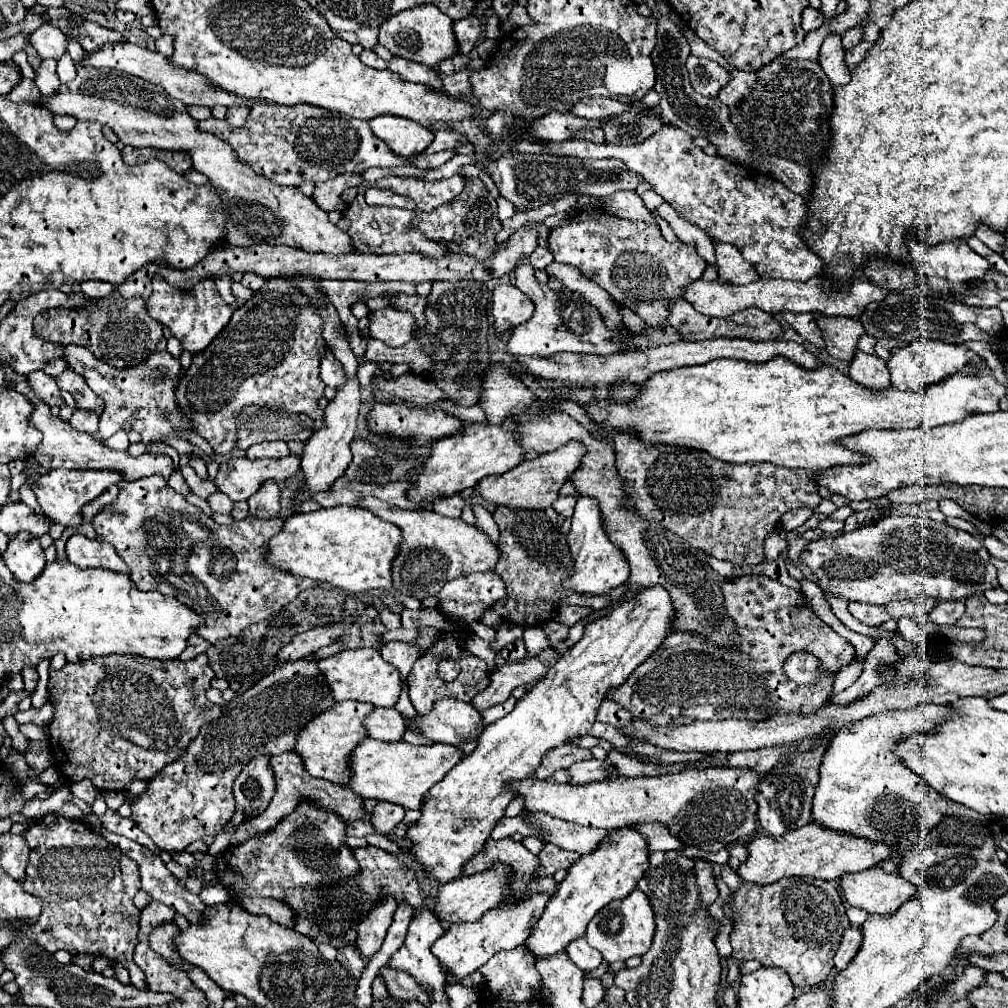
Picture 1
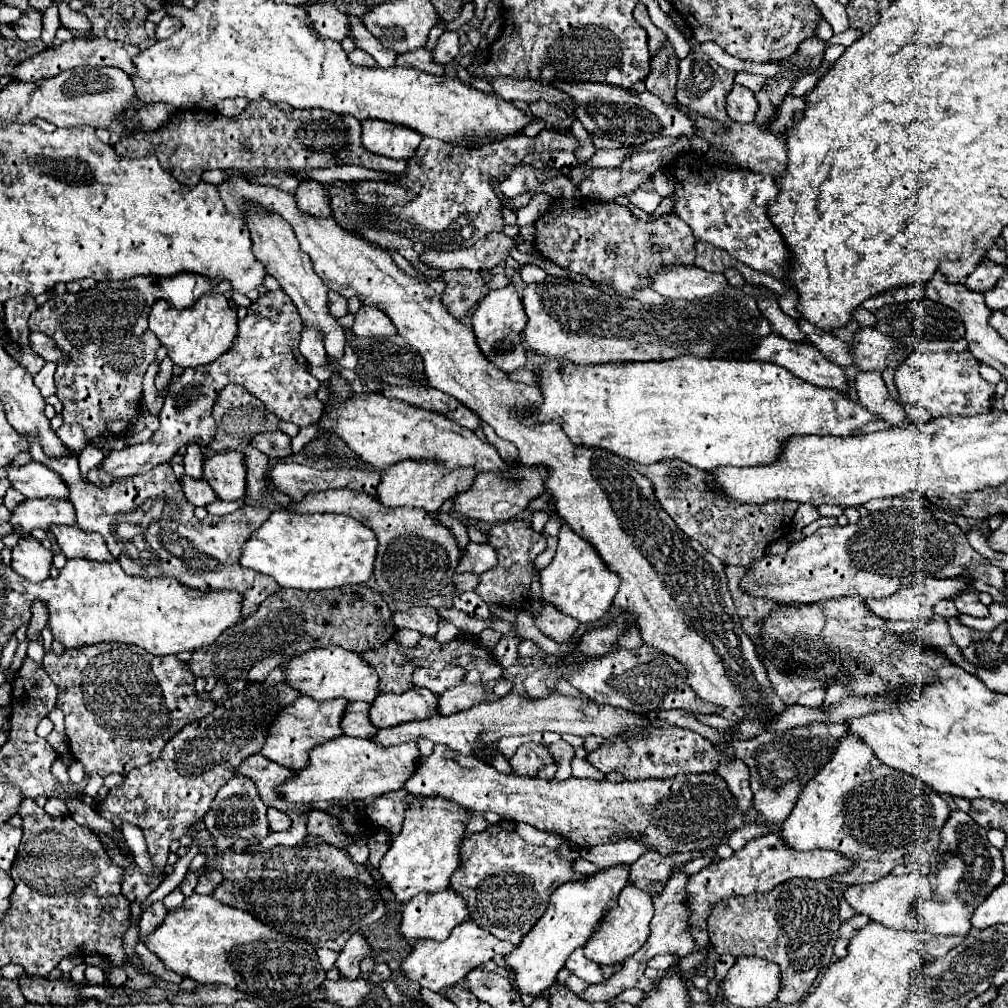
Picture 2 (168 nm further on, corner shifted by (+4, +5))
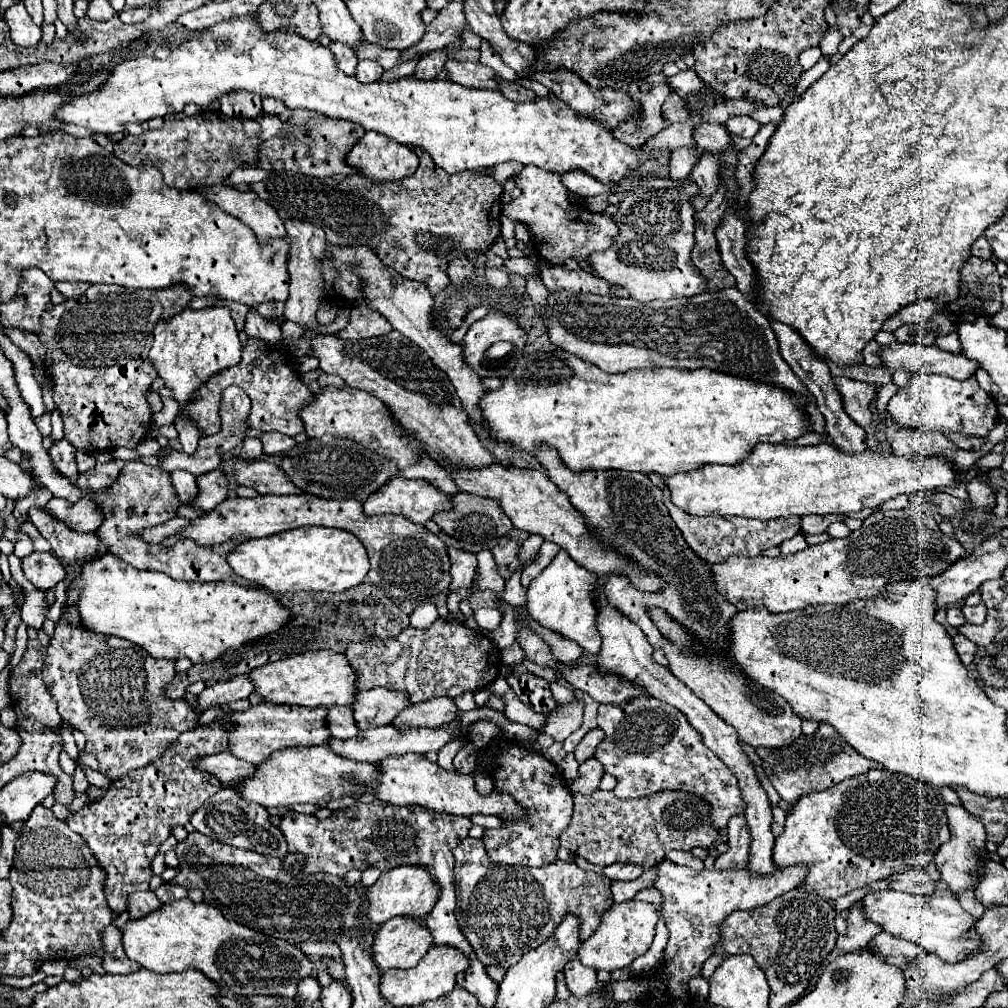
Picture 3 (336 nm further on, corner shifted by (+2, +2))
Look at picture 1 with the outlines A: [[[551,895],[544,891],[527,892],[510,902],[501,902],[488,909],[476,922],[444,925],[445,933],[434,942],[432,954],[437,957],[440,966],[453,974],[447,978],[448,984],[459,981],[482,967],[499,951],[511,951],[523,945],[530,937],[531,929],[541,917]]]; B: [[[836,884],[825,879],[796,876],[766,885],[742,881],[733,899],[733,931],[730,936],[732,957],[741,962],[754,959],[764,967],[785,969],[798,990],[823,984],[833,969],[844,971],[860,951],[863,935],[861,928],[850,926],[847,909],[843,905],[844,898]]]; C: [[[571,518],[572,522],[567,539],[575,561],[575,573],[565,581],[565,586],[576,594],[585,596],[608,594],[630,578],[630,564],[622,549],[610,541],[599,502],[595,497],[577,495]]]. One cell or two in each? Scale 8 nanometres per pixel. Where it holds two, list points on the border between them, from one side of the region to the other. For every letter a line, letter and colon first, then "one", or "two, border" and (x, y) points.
A: one
B: two, border (851, 926), (841, 936), (832, 957), (834, 968)
C: one

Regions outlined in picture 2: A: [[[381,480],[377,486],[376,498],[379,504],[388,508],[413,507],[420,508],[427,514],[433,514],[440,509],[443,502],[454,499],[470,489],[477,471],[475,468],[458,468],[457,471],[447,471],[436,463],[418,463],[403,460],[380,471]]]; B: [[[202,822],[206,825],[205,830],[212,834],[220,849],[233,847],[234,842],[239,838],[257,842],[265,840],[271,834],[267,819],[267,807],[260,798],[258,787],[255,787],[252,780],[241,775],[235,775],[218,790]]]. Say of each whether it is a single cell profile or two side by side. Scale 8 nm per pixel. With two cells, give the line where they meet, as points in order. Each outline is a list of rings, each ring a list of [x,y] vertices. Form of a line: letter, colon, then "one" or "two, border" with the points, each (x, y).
A: one
B: one

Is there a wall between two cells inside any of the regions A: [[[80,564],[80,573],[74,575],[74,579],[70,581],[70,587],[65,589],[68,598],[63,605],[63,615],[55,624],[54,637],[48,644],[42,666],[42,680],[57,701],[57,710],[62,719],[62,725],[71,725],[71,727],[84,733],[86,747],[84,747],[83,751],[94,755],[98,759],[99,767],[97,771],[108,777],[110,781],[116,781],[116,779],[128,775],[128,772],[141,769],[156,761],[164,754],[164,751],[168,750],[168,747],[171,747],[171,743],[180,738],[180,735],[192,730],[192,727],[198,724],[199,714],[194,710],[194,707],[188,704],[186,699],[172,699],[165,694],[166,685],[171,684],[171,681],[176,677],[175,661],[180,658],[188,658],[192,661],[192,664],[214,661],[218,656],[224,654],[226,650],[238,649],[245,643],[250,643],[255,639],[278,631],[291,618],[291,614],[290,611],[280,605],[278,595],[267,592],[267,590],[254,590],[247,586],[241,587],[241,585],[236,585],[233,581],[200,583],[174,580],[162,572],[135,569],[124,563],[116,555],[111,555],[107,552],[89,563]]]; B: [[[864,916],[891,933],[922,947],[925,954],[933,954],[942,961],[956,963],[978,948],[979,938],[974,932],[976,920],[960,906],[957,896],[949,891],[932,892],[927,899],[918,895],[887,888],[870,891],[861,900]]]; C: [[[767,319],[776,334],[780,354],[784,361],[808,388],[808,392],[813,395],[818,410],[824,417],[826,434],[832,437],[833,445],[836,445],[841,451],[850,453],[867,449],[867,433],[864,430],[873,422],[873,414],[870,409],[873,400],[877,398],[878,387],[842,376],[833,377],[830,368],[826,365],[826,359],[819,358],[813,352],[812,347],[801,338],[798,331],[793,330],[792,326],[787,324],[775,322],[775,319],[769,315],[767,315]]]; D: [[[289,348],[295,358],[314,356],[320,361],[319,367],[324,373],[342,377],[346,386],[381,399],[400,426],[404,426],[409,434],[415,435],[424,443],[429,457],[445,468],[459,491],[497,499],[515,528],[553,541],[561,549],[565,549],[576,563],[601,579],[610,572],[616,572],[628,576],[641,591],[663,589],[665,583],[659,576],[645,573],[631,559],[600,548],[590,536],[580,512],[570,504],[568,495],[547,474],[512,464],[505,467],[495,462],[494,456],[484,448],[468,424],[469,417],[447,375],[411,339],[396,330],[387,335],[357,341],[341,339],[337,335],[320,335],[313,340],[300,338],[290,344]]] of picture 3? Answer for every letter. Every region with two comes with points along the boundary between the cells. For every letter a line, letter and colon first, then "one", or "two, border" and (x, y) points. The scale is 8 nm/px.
A: two, border (64, 611), (71, 605), (85, 630), (125, 638), (141, 646), (151, 656), (174, 661)
B: one
C: two, border (833, 377), (832, 382), (840, 396), (843, 410), (864, 428)
D: two, border (494, 462), (478, 468), (458, 468), (455, 465), (446, 465), (444, 467)

